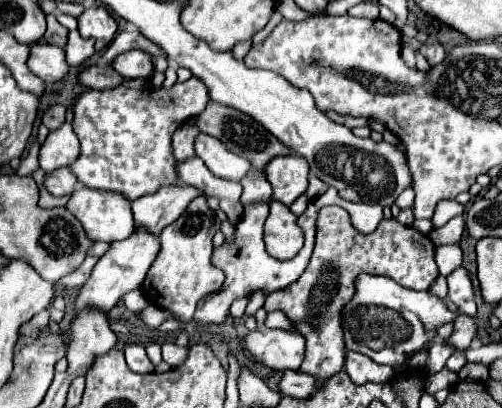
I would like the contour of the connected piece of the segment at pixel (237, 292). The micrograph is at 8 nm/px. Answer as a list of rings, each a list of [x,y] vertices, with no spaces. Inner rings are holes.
[[[328,187],[328,191],[324,195],[320,195],[320,197],[316,197],[314,201],[308,203],[306,211],[297,219],[297,224],[304,231],[304,247],[302,247],[302,251],[294,259],[290,259],[290,261],[278,261],[278,259],[270,257],[266,253],[266,247],[264,247],[264,221],[268,217],[268,203],[248,205],[244,209],[242,219],[236,225],[236,239],[234,239],[234,243],[224,243],[212,255],[212,263],[218,269],[222,269],[224,275],[226,275],[222,291],[216,291],[214,295],[208,295],[206,299],[202,299],[202,303],[198,303],[198,313],[194,315],[194,319],[198,323],[202,323],[202,325],[212,325],[212,323],[220,325],[228,317],[228,311],[230,311],[230,305],[232,305],[234,299],[244,297],[244,295],[248,297],[248,295],[252,295],[254,291],[260,291],[260,289],[264,293],[272,293],[272,291],[284,289],[290,283],[294,283],[304,273],[304,269],[306,269],[306,265],[310,261],[310,253],[314,249],[314,235],[316,235],[316,213],[324,205],[338,205],[338,207],[346,209],[351,214],[351,222],[354,228],[365,235],[376,231],[376,227],[382,221],[382,207],[368,205],[368,203],[350,203],[348,199],[342,199],[338,195],[338,191],[334,191],[334,187]],[[360,211],[366,213],[366,219],[361,219],[362,213],[359,213]]]

